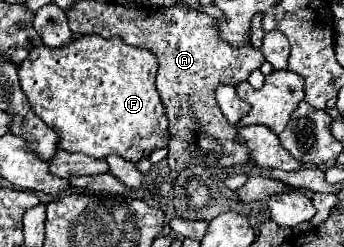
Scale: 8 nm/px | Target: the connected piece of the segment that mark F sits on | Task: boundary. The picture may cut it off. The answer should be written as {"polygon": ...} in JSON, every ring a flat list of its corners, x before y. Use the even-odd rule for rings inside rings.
{"polygon":[[82,35,58,49,46,45,34,47,22,61,18,77,32,111,56,131,58,149,84,153,94,159,106,159,114,153,134,163,140,157,150,155,154,149,166,147,170,141,166,109,154,85,156,69,156,57,148,49,126,45,116,37,104,39,98,35]]}

